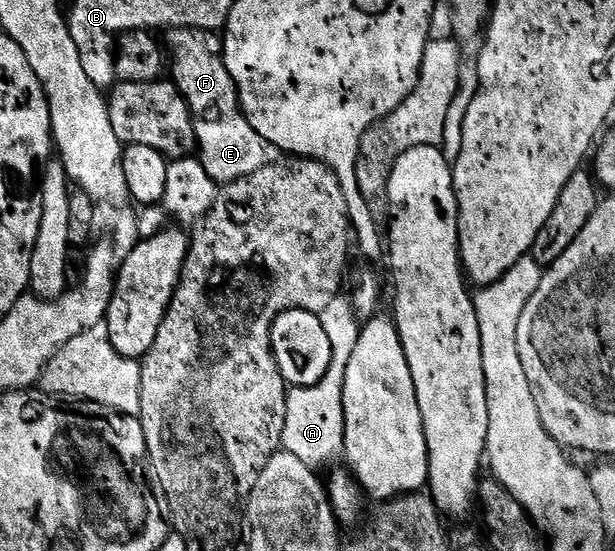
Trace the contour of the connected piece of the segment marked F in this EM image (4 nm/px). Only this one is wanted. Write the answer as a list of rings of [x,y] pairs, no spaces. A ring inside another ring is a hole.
[[[170,28],[166,36],[166,48],[170,53],[170,79],[182,98],[186,98],[193,114],[204,118],[209,114],[235,113],[240,106],[240,95],[234,78],[230,78],[230,70],[226,70],[223,39],[216,32],[197,28]]]

